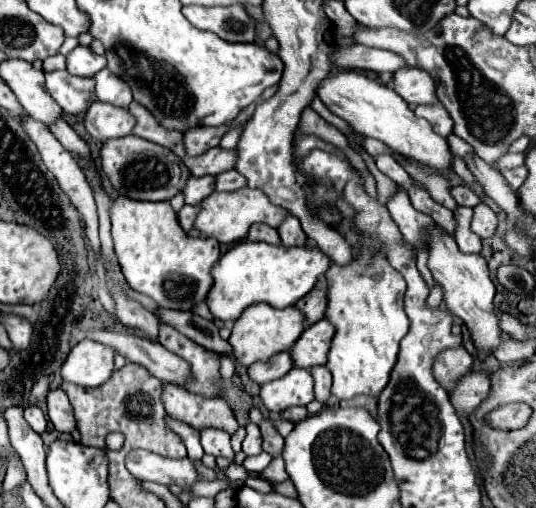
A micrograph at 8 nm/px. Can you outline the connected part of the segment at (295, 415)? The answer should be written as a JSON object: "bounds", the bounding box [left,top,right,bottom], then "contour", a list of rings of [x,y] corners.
{"bounds":[281,406,309,424],"contour":[[[293,406],[293,408],[287,408],[281,416],[283,416],[283,420],[289,420],[289,422],[297,424],[297,422],[305,420],[309,416],[309,412],[307,412],[305,406]]]}

